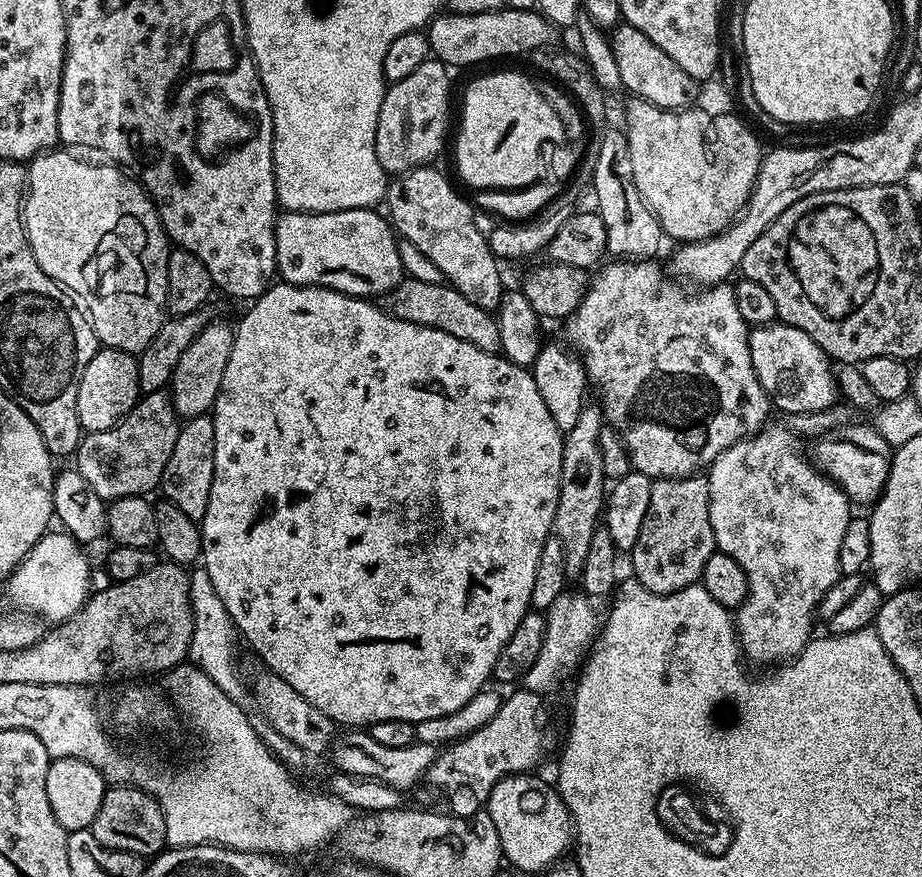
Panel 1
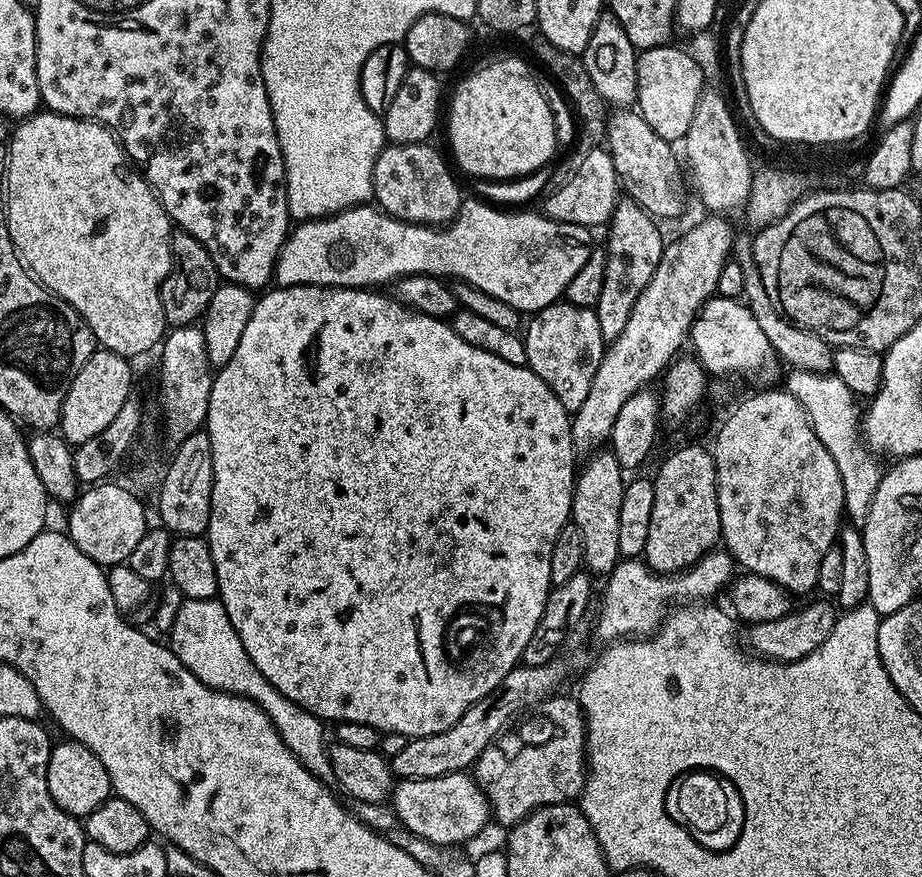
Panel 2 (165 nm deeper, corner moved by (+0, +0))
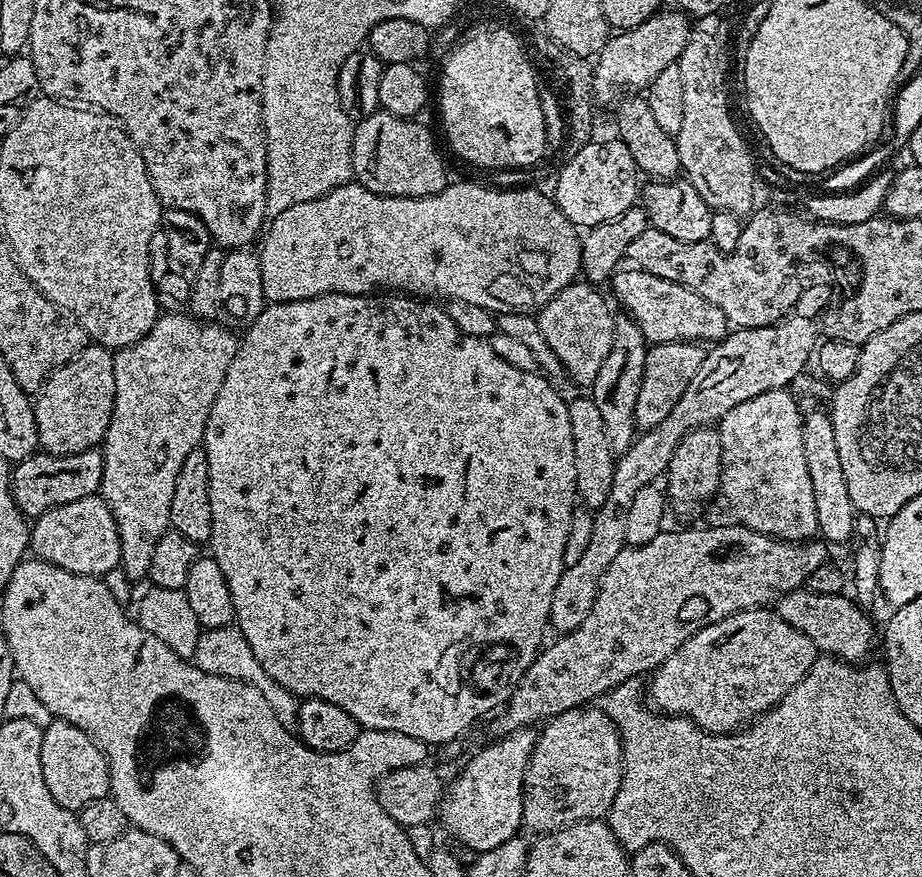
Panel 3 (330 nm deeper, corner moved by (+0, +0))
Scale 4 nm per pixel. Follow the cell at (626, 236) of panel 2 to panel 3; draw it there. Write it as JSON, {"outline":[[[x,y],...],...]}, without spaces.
{"outline":[[[631,318],[623,319],[616,320],[610,354],[606,354],[606,362],[602,362],[602,370],[598,370],[598,378],[594,378],[590,386],[590,398],[602,413],[602,426],[606,426],[606,442],[610,442],[610,450],[617,454],[627,450],[638,435],[634,406],[638,403],[638,390],[642,386],[649,349],[639,326]]]}

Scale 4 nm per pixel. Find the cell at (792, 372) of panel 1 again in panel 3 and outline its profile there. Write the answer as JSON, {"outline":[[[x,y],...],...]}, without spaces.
{"outline":[[[631,270],[632,272],[617,271],[610,281],[610,288],[616,291],[616,300],[625,308],[627,315],[639,326],[644,335],[645,341],[649,345],[653,344],[679,344],[681,342],[719,342],[728,335],[730,323],[726,314],[714,306],[713,302],[706,301],[702,295],[696,294],[694,290],[686,286],[676,285],[674,282],[663,278],[655,277],[654,274],[641,270]]]}

